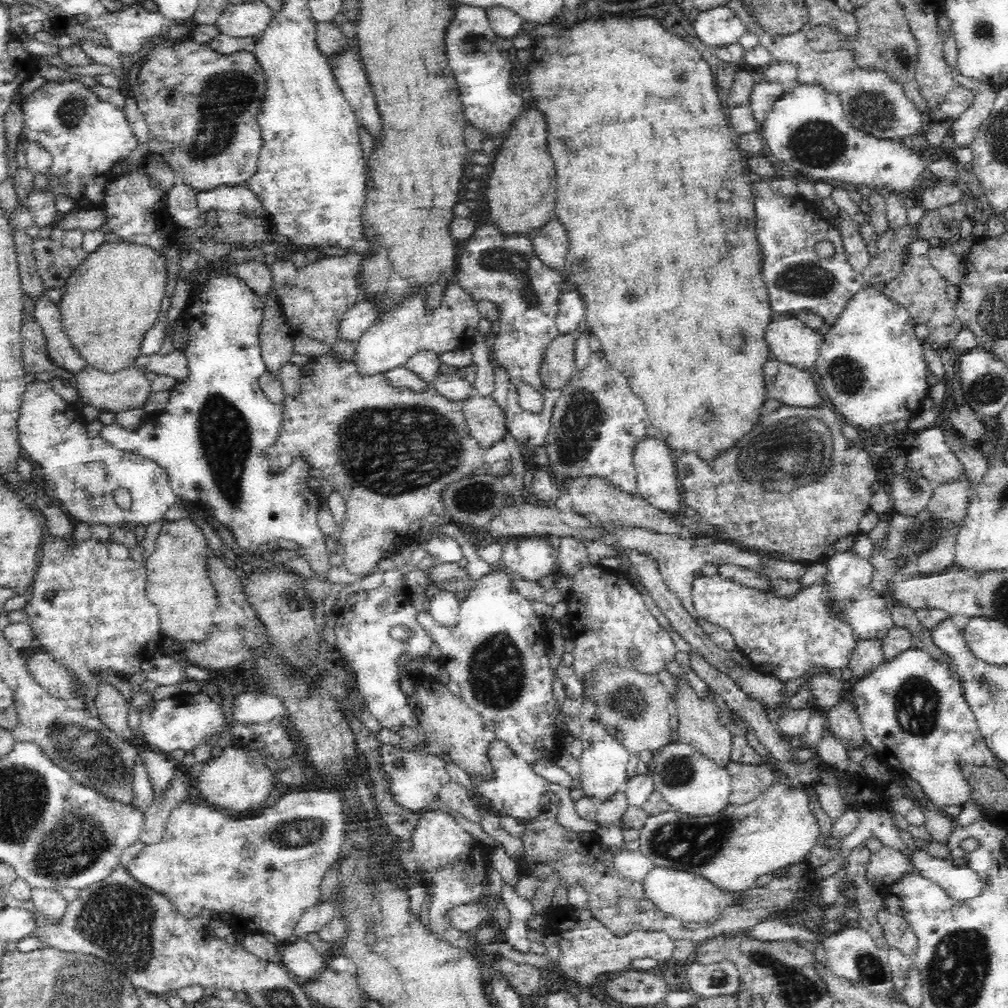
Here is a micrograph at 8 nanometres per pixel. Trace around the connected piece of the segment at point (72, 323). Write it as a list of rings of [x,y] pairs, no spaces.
[[[124,240],[121,242],[105,242],[100,245],[98,250],[89,253],[89,255],[78,265],[78,268],[72,272],[72,276],[67,280],[67,286],[63,290],[62,300],[58,303],[62,330],[66,333],[68,340],[71,342],[74,350],[80,355],[80,358],[84,359],[87,365],[90,365],[91,368],[99,370],[104,374],[120,372],[120,370],[132,367],[134,365],[134,360],[141,356],[142,340],[144,340],[146,332],[154,326],[156,318],[158,318],[161,301],[165,296],[167,288],[167,274],[164,268],[164,259],[154,247]]]

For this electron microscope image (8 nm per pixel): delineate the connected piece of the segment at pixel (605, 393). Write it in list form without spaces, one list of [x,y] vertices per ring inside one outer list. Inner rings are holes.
[[[592,352],[588,364],[573,373],[570,380],[560,389],[556,399],[549,422],[549,431],[543,444],[549,458],[546,468],[552,475],[553,483],[561,492],[566,490],[568,482],[580,476],[600,476],[610,479],[624,491],[638,493],[632,447],[638,439],[645,436],[664,439],[651,423],[643,400],[632,391],[627,378],[609,364],[603,352]]]

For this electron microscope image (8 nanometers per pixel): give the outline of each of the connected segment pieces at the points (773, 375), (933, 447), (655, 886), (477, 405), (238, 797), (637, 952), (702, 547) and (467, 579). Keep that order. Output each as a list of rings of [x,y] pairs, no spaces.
[[[768,360],[764,368],[766,376],[766,398],[775,398],[782,405],[814,408],[820,406],[822,398],[808,369],[786,364],[780,360]]]
[[[938,425],[915,433],[907,451],[907,466],[920,471],[934,485],[953,479],[964,471],[960,459],[946,445],[944,429]]]
[[[652,867],[644,877],[643,891],[658,910],[688,922],[713,919],[723,908],[741,899],[741,894],[724,894],[703,876],[675,868]]]
[[[472,396],[463,401],[462,410],[471,435],[482,448],[492,448],[496,442],[506,438],[506,417],[491,396]]]
[[[232,744],[224,747],[219,756],[204,760],[197,777],[200,800],[206,800],[208,805],[232,813],[253,813],[264,808],[266,798],[274,791],[270,790],[274,788],[272,782],[272,770],[258,749],[246,749]]]
[[[587,904],[580,911],[570,905],[550,905],[541,915],[546,928],[558,938],[560,956],[554,961],[556,969],[584,988],[594,985],[603,976],[631,968],[632,960],[636,958],[654,958],[657,961],[669,959],[675,948],[674,941],[662,931],[630,929],[618,935],[596,920]]]
[[[614,528],[616,529],[616,535],[618,535],[618,541],[620,541],[620,545],[623,546],[623,548],[634,548],[635,550],[640,550],[641,552],[644,552],[645,554],[652,554],[653,556],[657,557],[658,560],[658,567],[660,570],[660,573],[663,575],[663,580],[664,583],[666,584],[666,587],[670,588],[669,592],[672,592],[678,599],[682,601],[682,604],[684,605],[684,608],[688,610],[688,614],[692,616],[692,619],[694,621],[698,620],[699,617],[697,616],[697,610],[696,607],[693,605],[693,600],[692,600],[692,582],[694,580],[694,577],[699,573],[699,571],[703,568],[704,565],[706,564],[714,564],[716,566],[720,565],[737,565],[737,566],[742,566],[743,568],[750,568],[751,570],[756,570],[759,574],[763,574],[763,576],[766,577],[766,573],[764,573],[764,562],[766,562],[767,558],[764,558],[762,554],[756,554],[756,553],[750,553],[750,552],[744,552],[743,549],[739,549],[737,545],[730,543],[729,541],[720,541],[716,540],[715,538],[708,537],[702,534],[695,534],[693,532],[687,532],[686,534],[680,536],[680,534],[674,534],[674,535],[668,535],[668,534],[660,534],[658,532],[652,532],[649,530],[646,530],[644,528]]]
[[[440,564],[432,570],[433,585],[444,588],[444,591],[454,593],[460,601],[465,601],[477,586],[479,580],[474,580],[466,568],[460,568],[458,564]]]

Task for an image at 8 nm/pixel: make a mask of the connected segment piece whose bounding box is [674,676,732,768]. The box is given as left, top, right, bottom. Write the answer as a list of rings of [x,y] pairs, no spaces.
[[[676,676],[676,700],[679,726],[677,728],[677,738],[686,744],[691,744],[700,752],[703,752],[710,760],[722,765],[730,761],[732,733],[718,721],[718,709],[709,698],[700,698],[696,690],[686,682],[682,676]]]

